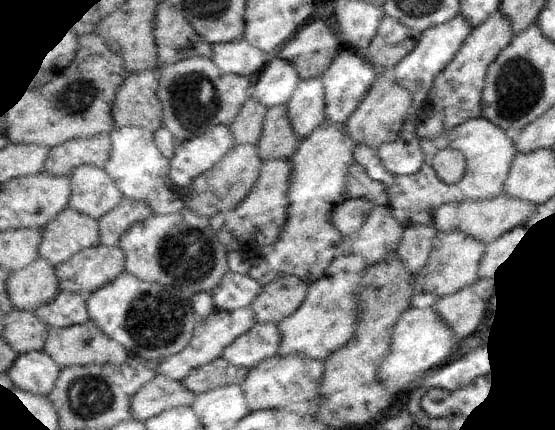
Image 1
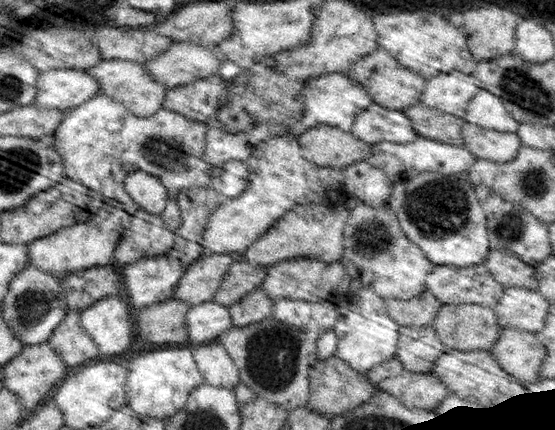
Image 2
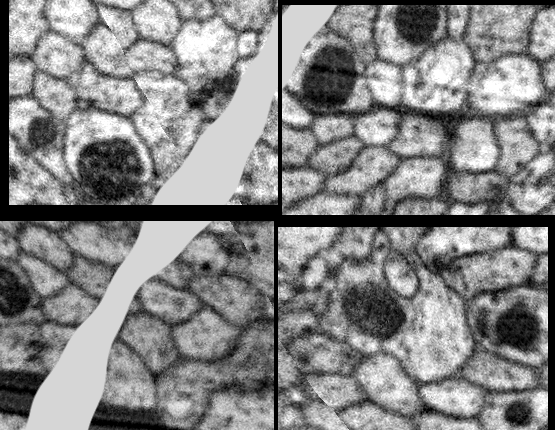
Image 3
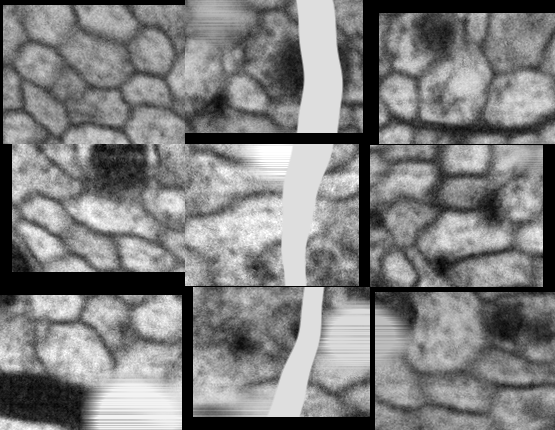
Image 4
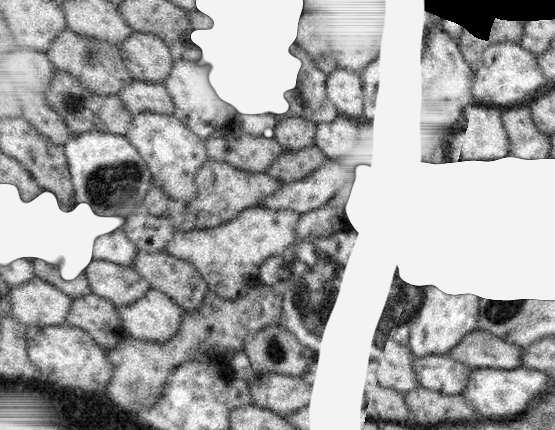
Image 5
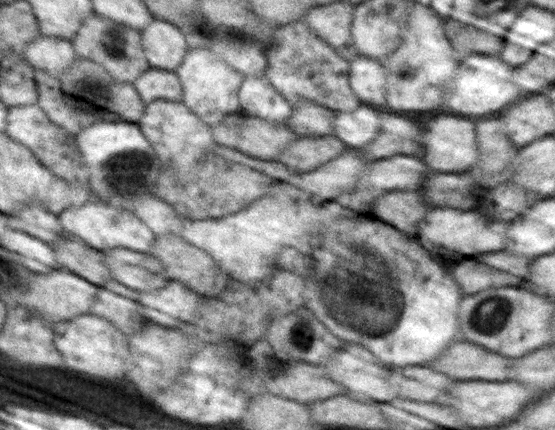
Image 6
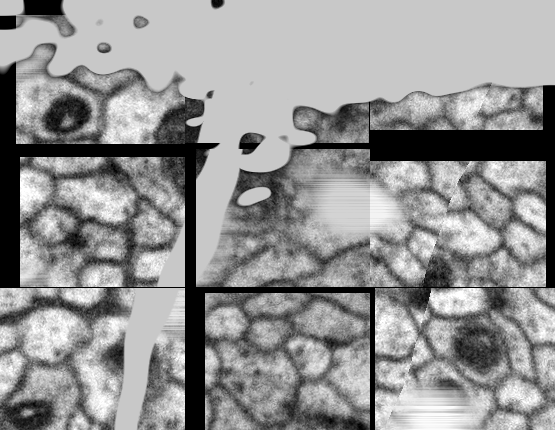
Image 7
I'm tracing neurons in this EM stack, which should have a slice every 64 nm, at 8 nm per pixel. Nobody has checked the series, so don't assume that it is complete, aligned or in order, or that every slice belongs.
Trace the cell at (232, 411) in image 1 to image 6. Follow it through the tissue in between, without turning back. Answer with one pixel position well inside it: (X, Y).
(58, 296)

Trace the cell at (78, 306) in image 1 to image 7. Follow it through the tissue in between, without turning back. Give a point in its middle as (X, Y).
(518, 345)

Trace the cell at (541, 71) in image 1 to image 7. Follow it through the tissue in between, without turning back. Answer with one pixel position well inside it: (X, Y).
(52, 106)

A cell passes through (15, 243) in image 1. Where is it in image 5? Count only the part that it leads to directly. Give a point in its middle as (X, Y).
(34, 20)

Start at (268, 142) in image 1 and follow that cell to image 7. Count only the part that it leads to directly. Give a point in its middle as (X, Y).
(287, 299)

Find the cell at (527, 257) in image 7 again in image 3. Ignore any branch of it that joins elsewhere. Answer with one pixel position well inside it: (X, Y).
(44, 243)

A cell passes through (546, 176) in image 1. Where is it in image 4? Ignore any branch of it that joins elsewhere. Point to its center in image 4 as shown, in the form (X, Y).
(462, 392)

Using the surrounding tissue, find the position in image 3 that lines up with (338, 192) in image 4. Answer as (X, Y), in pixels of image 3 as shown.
(345, 191)

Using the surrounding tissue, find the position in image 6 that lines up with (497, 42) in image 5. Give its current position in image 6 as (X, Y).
(480, 53)

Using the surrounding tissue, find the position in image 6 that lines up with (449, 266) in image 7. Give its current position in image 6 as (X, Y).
(112, 190)

